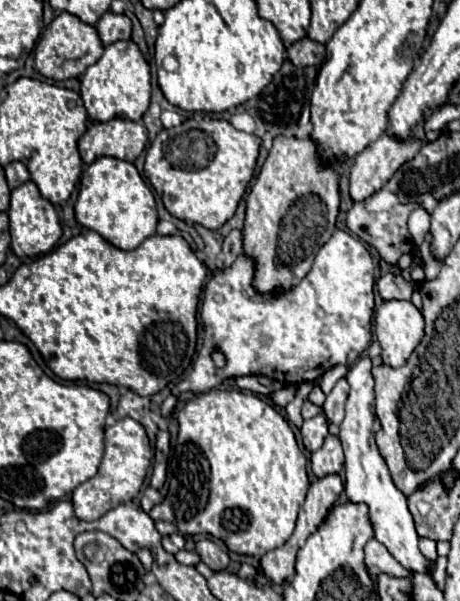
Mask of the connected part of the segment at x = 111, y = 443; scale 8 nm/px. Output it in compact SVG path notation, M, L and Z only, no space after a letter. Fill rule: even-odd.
M130 417L118 419L114 425L106 427L104 447L106 449L104 449L102 463L98 467L98 473L86 483L78 485L72 493L72 505L74 505L76 517L84 521L94 521L104 513L108 513L110 509L132 501L138 495L152 461L152 447L146 437L146 431L138 421Z

